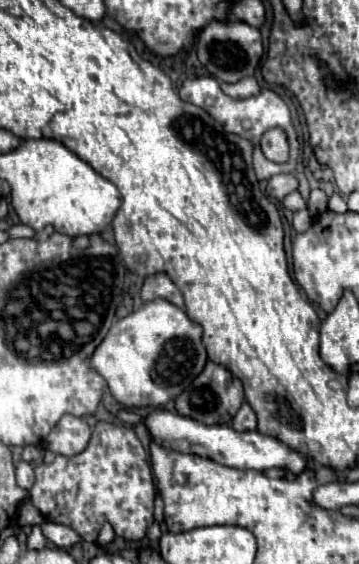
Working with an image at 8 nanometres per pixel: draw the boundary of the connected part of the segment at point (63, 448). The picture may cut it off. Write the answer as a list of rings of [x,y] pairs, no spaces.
[[[64,415],[46,437],[46,447],[56,455],[78,455],[90,443],[92,429],[88,423],[74,415]]]

